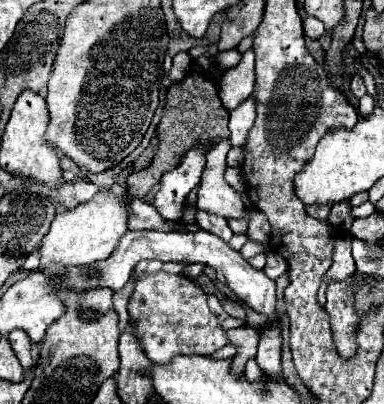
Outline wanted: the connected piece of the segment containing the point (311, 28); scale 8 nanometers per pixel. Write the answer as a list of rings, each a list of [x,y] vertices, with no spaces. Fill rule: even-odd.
[[[308,16],[303,23],[304,34],[311,38],[311,40],[319,40],[325,32],[327,32],[327,28],[321,24],[321,20],[317,20],[317,18]]]

